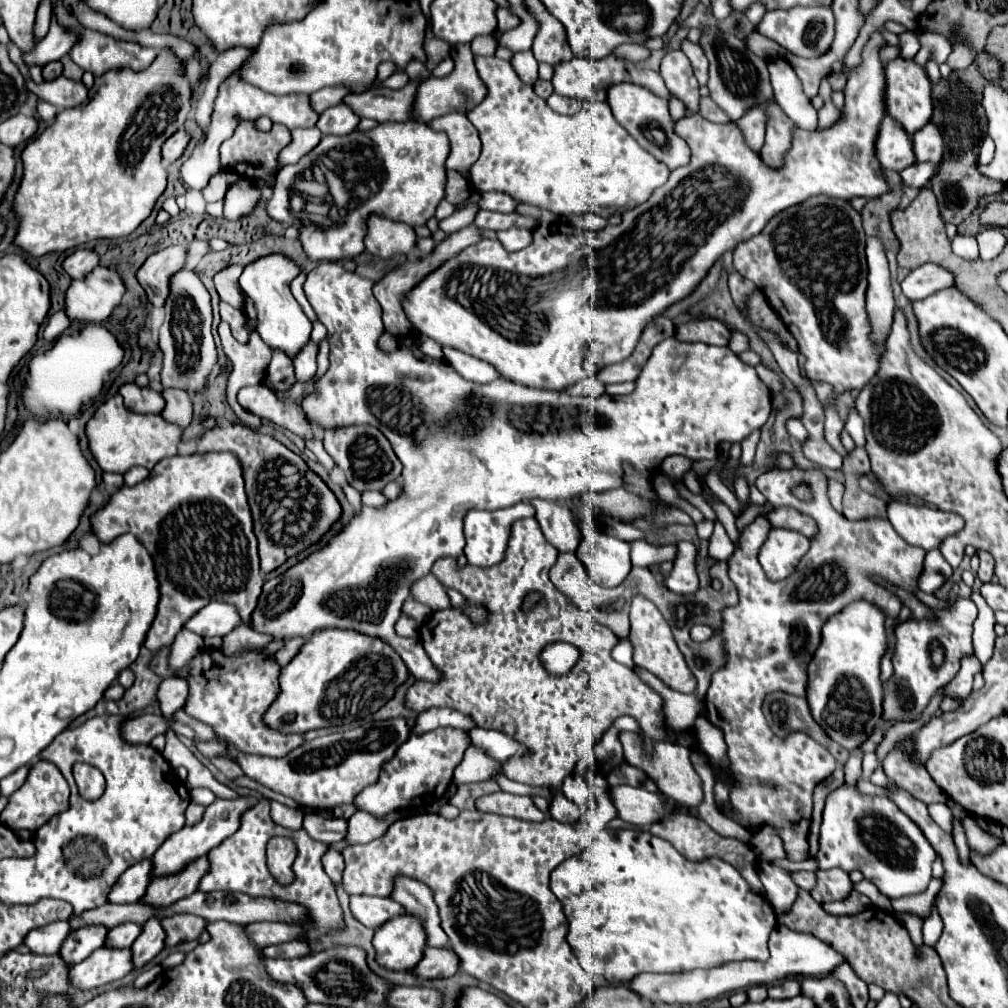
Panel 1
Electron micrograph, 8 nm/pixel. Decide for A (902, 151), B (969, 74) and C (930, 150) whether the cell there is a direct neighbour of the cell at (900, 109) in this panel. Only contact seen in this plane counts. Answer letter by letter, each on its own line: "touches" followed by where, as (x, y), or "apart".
A: touches (899, 124)
B: touches (932, 102)
C: touches (920, 128)

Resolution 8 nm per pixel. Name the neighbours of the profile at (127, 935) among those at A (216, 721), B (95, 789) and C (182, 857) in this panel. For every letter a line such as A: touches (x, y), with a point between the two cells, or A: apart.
A: apart
B: apart
C: apart

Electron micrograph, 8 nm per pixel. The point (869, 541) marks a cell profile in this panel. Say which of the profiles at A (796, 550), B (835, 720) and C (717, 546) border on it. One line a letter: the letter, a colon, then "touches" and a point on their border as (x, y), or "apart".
A: touches (765, 571)
B: touches (827, 620)
C: touches (732, 554)

